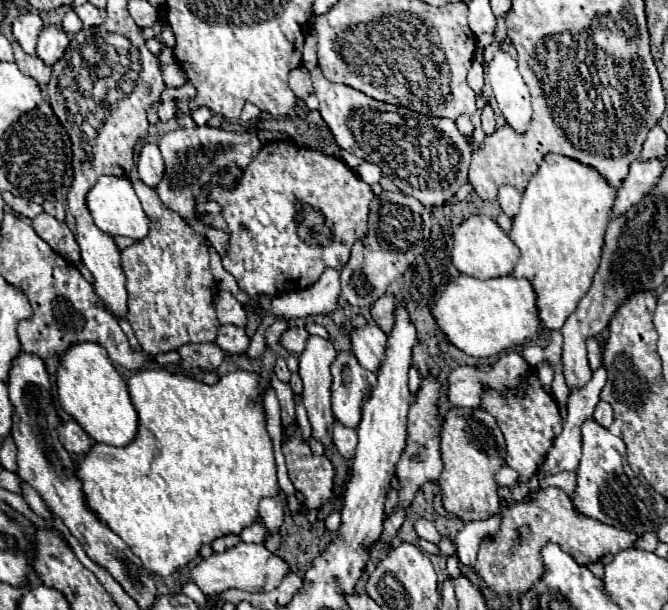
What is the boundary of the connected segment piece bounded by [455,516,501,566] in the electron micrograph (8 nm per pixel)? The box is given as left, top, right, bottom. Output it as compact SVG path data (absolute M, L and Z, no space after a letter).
M489 516L479 522L469 522L465 528L455 536L457 542L457 554L461 558L461 564L475 566L475 558L479 552L481 538L489 532L495 532L501 526L501 516Z

